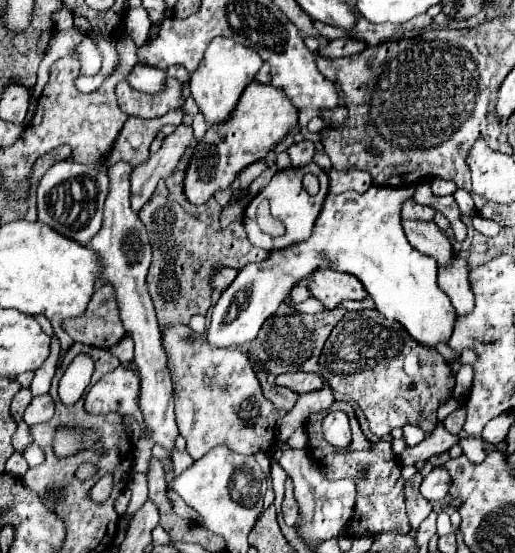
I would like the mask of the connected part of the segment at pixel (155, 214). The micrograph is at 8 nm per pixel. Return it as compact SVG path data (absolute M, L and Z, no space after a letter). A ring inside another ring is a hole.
M152 195L152 199L140 209L138 217L146 223L152 241L152 263L146 283L162 327L172 323L188 323L192 315L204 315L208 311L212 305L210 273L214 267L248 265L266 259L264 249L250 245L242 221L234 221L226 229L214 231L206 223L188 215L178 203L160 195Z

